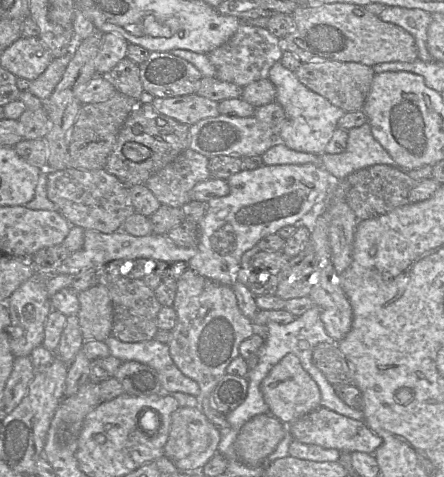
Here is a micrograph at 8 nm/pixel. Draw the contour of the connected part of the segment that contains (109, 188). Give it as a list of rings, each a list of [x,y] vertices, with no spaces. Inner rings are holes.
[[[65,168],[47,170],[47,196],[71,224],[84,230],[94,230],[111,234],[121,227],[135,210],[130,198],[129,189],[104,168],[83,170]]]

